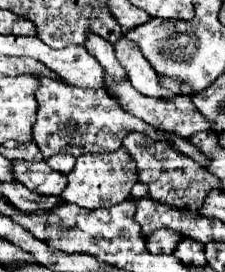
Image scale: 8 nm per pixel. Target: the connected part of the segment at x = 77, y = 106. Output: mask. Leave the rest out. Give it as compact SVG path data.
M38 77L38 89L36 89L36 101L38 101L38 115L32 129L32 141L40 147L44 159L50 159L56 153L70 153L74 157L82 153L92 153L98 149L116 151L122 145L122 139L130 131L146 133L154 139L166 137L176 149L198 161L200 165L206 165L206 157L186 139L168 135L162 131L152 129L142 119L126 113L116 99L112 99L104 89L82 89L78 85L70 85L62 79L52 77Z

